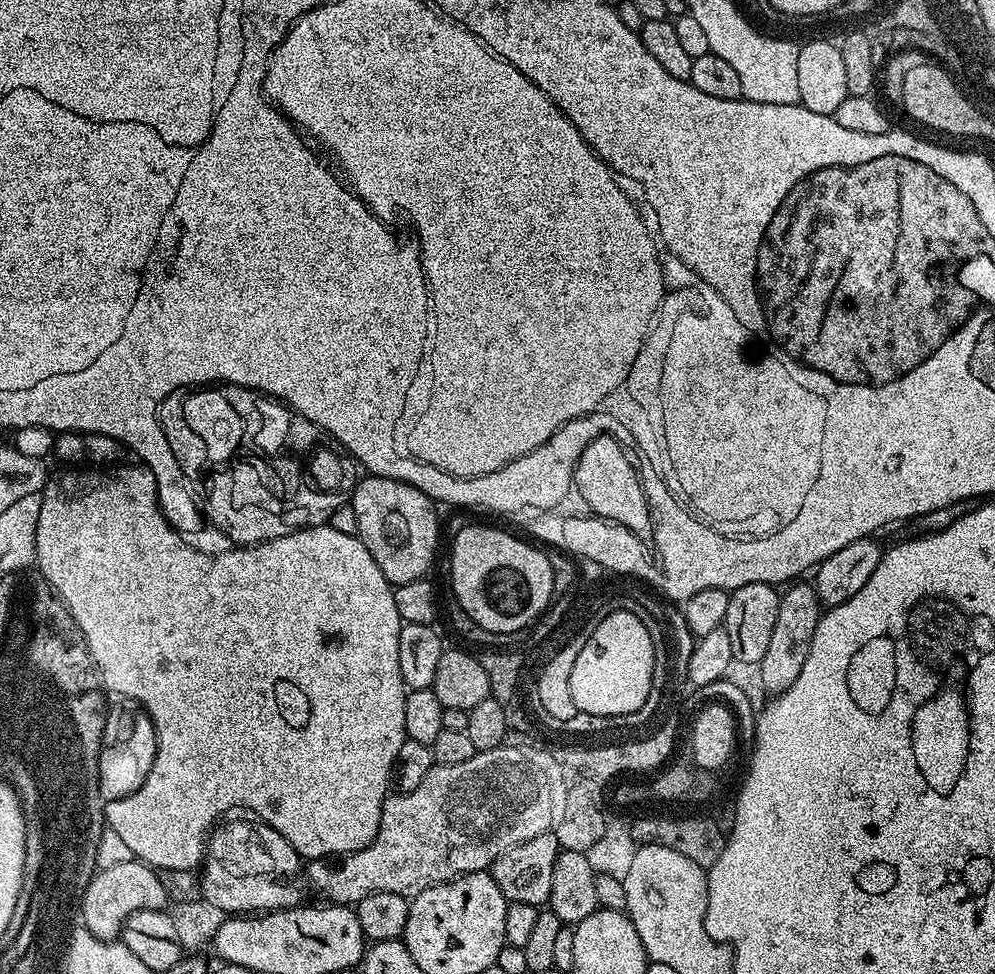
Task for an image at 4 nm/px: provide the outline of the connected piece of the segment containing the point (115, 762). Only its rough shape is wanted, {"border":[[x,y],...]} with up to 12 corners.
{"border":[[132,702],[105,714],[101,798],[140,789],[155,756],[152,717]]}

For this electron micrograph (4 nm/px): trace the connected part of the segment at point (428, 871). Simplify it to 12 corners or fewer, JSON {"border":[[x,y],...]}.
{"border":[[523,746],[433,763],[389,795],[329,904],[415,898],[553,831],[569,781]]}

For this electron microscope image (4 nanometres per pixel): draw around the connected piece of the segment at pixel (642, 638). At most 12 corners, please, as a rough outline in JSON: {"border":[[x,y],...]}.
{"border":[[614,611],[570,670],[577,712],[630,715],[646,702],[654,646]]}

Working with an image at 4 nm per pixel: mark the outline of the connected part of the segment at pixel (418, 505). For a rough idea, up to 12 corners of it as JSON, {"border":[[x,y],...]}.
{"border":[[368,474],[350,503],[356,535],[392,585],[427,573],[438,508]]}

